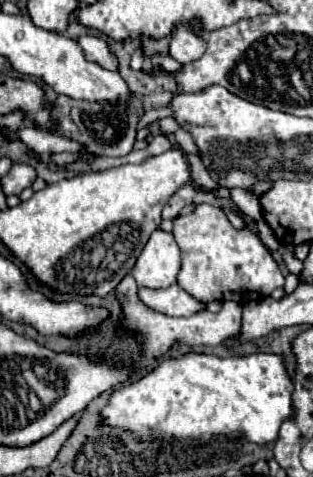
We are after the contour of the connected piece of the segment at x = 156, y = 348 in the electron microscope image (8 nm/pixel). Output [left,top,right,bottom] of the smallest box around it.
[117,273,241,367]

